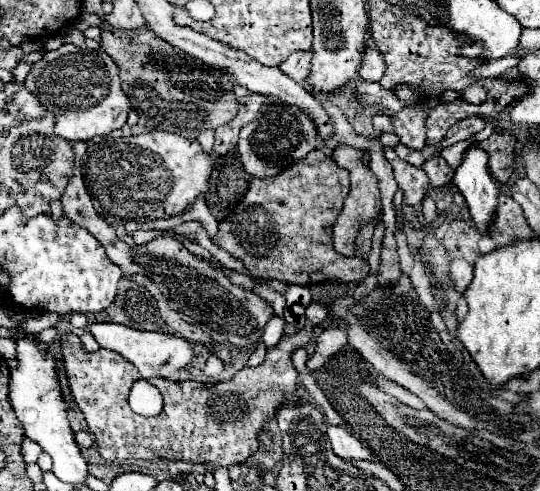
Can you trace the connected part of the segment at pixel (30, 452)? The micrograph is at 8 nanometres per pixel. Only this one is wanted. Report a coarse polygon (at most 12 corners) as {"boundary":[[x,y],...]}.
{"boundary":[[23,440],[25,462],[31,464],[41,454],[41,446],[33,440]]}

